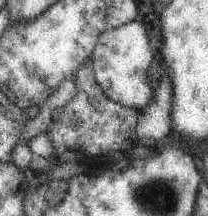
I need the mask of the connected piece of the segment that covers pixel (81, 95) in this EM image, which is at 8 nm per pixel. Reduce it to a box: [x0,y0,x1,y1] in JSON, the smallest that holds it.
[44,58,137,165]

